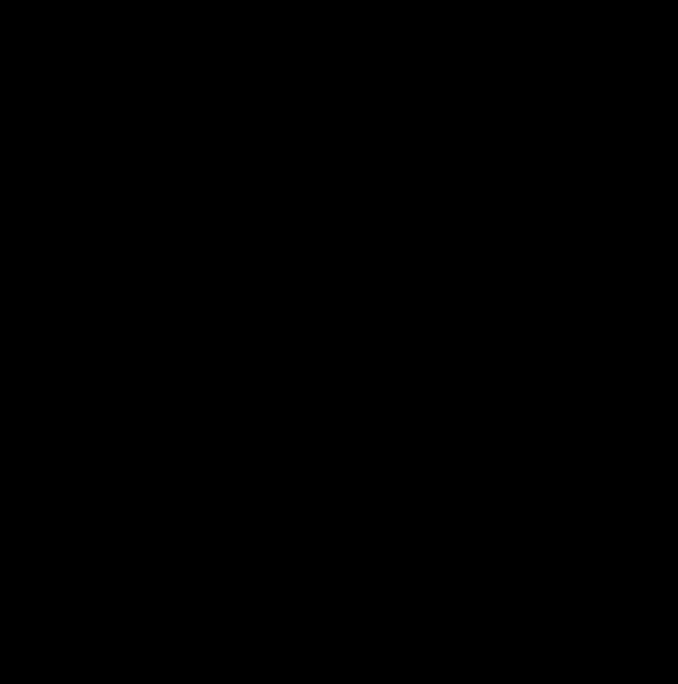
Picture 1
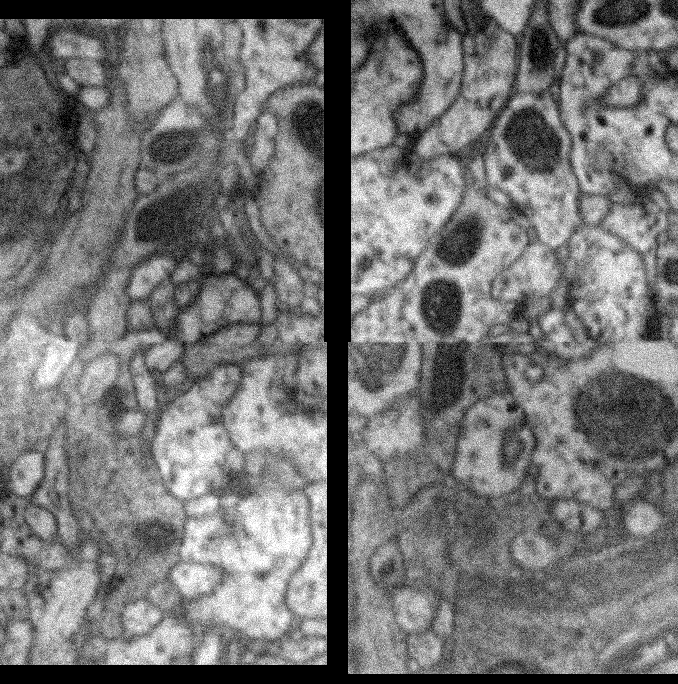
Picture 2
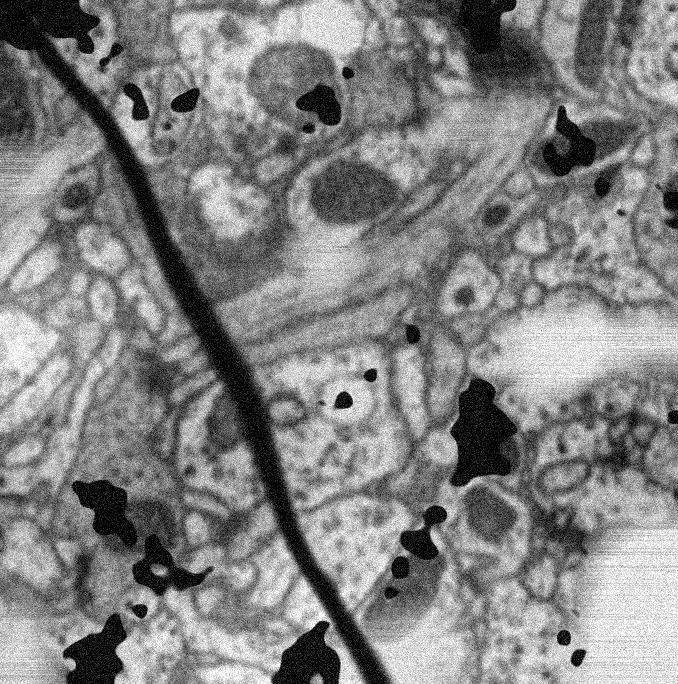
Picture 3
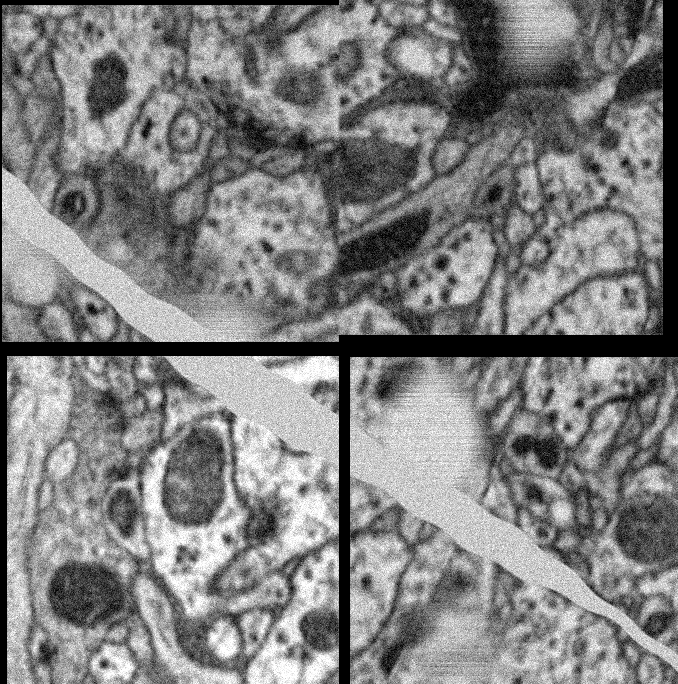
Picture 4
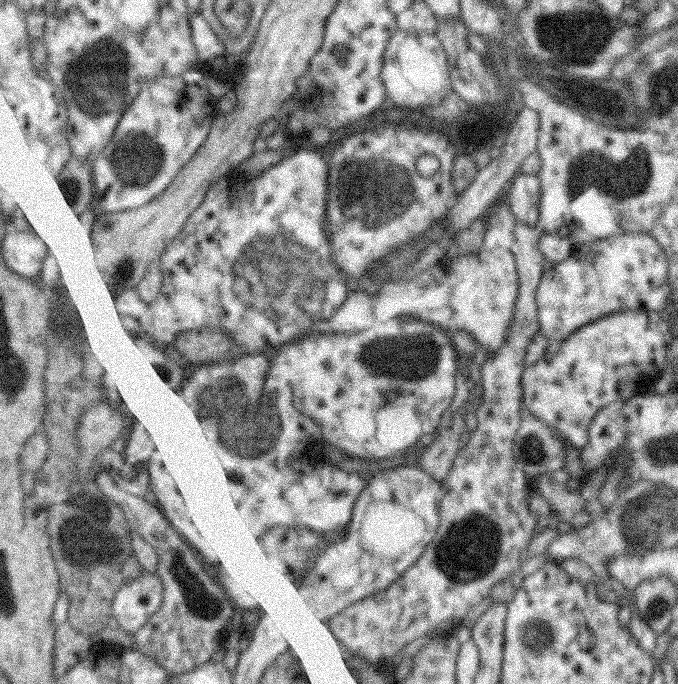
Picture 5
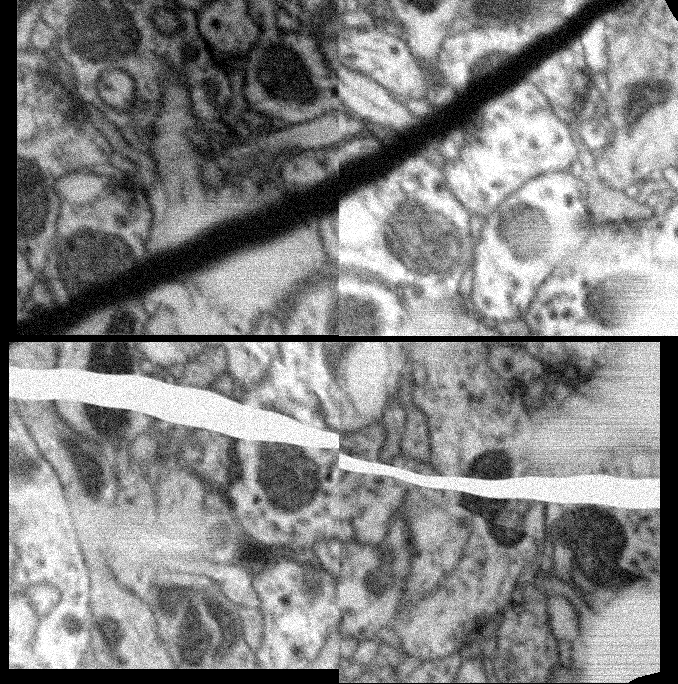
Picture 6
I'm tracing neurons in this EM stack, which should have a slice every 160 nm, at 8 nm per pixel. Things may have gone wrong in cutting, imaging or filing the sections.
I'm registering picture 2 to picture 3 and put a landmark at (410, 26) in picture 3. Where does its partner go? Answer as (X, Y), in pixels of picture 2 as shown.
(24, 34)

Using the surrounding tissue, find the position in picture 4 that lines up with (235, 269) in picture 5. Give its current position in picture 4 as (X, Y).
(245, 269)

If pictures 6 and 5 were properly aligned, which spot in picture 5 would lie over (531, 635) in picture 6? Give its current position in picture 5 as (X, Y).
(427, 668)

